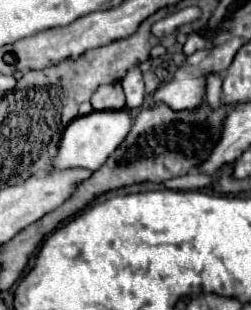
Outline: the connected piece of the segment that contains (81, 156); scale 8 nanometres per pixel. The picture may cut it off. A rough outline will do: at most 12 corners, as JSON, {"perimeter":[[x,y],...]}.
{"perimeter":[[126,109],[92,111],[62,135],[54,169],[96,171],[132,129]]}

